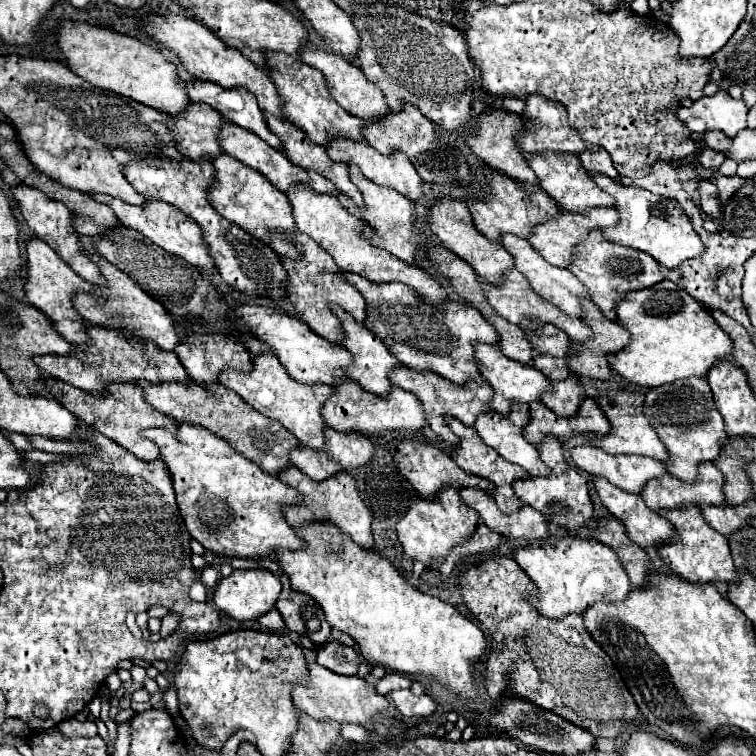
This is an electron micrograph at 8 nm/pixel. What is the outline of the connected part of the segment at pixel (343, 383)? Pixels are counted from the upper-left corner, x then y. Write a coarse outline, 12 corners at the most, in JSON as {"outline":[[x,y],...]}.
{"outline":[[338,378],[326,426],[362,434],[418,434],[420,400],[392,386],[378,398]]}

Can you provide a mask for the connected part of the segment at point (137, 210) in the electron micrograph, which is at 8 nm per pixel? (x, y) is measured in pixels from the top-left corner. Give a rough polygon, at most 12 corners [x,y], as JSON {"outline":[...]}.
{"outline":[[90,194],[166,252],[212,270],[200,228],[162,200]]}

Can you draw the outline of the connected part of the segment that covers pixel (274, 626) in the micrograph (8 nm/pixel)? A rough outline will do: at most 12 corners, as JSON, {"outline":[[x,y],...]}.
{"outline":[[276,608],[260,616],[260,622],[270,632],[282,630],[284,620]]}

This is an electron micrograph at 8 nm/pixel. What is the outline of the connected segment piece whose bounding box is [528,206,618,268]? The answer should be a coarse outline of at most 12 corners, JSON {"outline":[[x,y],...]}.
{"outline":[[606,206],[562,210],[536,224],[528,242],[550,264],[568,268],[590,232],[618,222]]}

